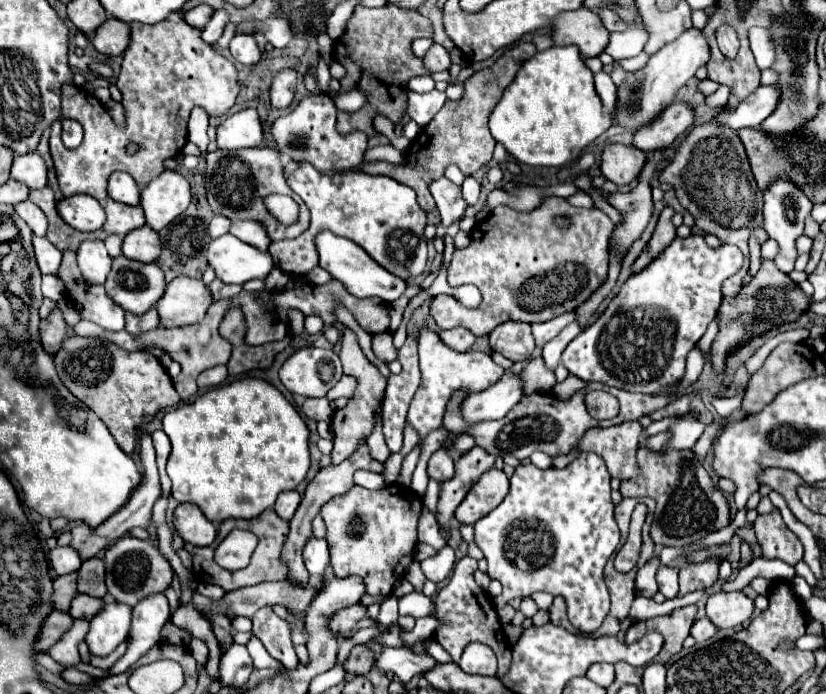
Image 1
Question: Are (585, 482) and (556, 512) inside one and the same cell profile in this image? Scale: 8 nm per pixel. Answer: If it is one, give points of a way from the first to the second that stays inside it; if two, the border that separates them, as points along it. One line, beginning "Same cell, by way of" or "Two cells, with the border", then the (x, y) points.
Same cell, by way of (573, 495)

